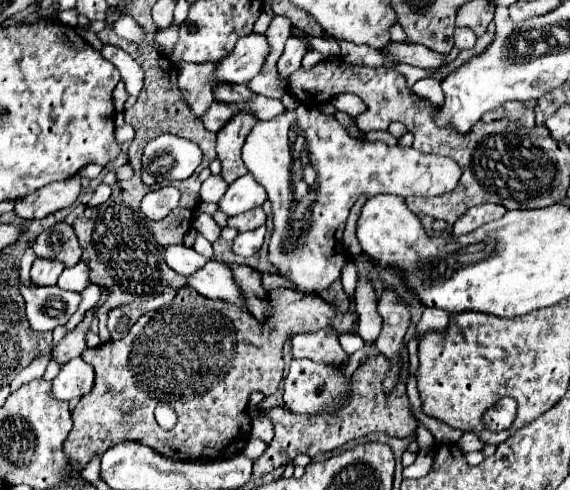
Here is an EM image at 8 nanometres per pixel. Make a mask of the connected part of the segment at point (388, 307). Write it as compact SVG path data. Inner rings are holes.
M391 288L383 290L379 300L379 314L383 316L383 330L375 340L375 346L393 362L391 372L385 378L385 390L395 386L399 374L399 348L403 344L403 336L411 324L409 306L399 300L399 294Z

